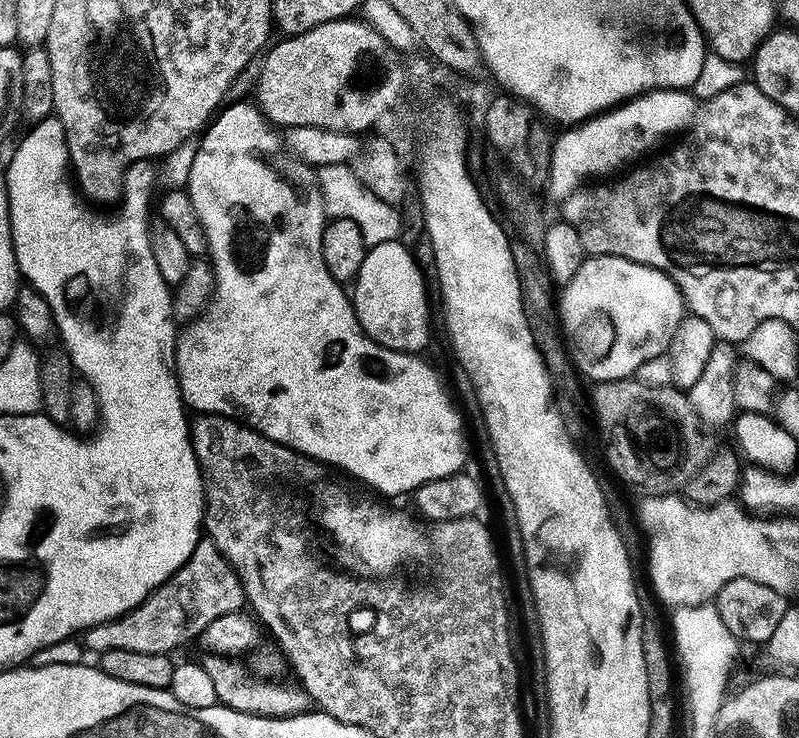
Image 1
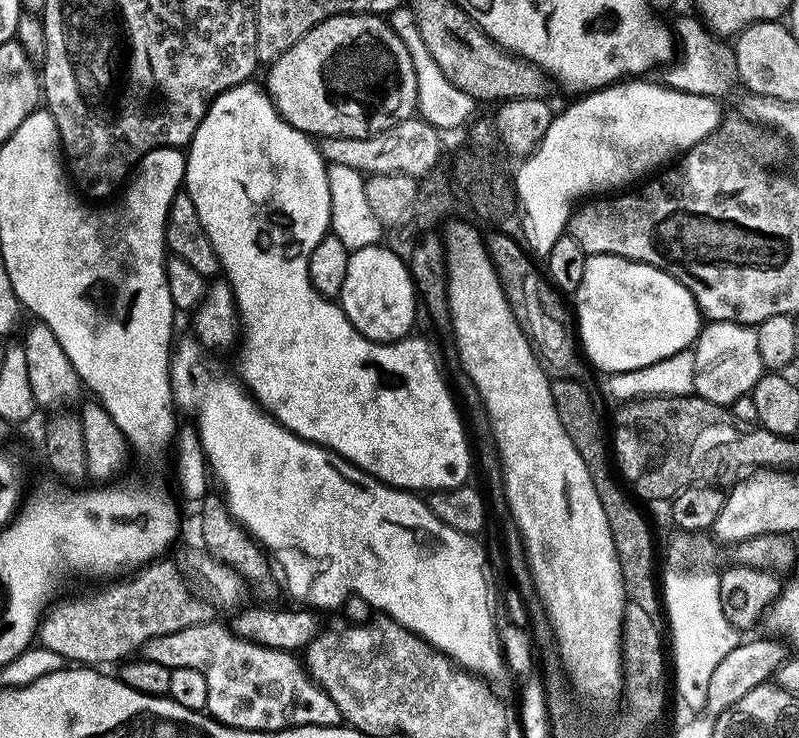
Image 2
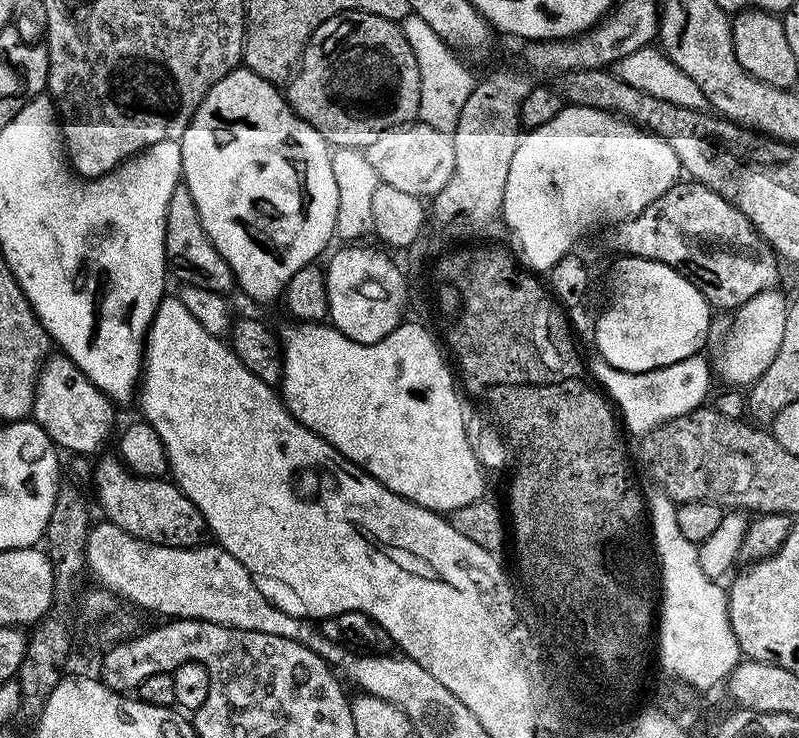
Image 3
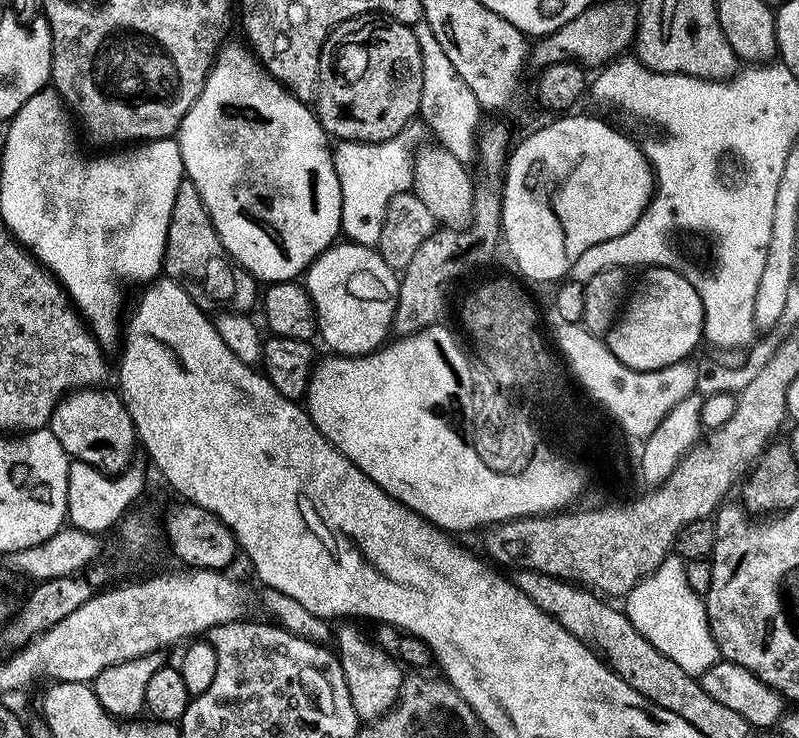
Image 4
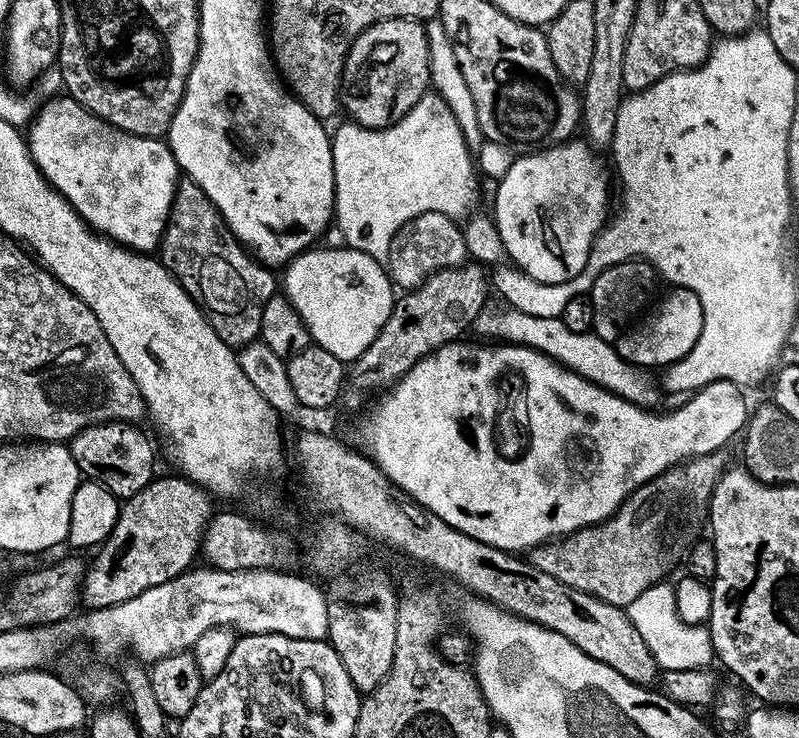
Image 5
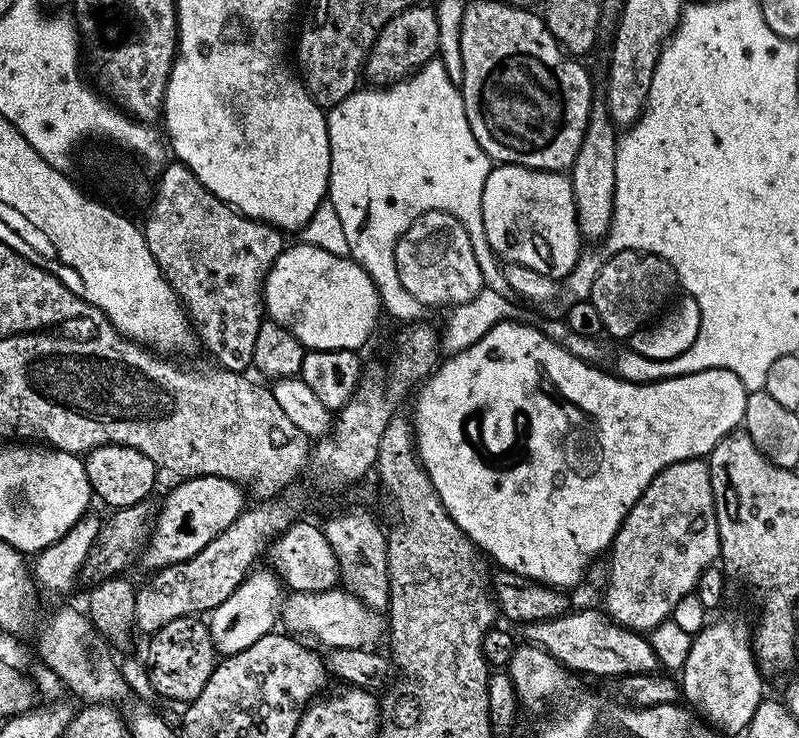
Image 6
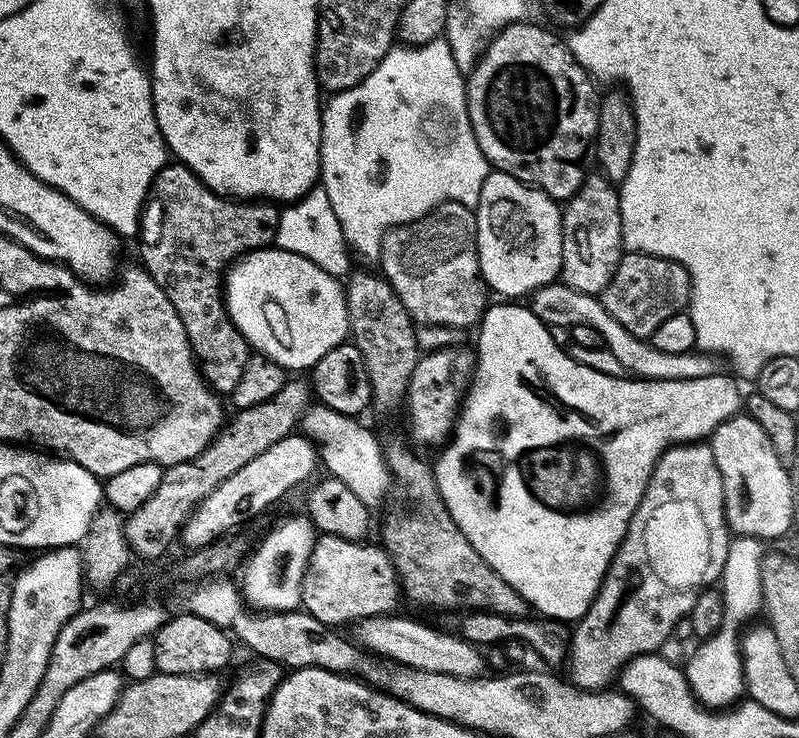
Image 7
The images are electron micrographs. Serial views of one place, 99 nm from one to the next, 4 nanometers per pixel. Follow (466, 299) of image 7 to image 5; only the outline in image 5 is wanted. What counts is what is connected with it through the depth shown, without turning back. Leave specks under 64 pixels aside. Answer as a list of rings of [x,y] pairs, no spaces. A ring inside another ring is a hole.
[[[427,212],[414,218],[394,238],[386,261],[386,271],[393,285],[400,290],[411,290],[443,268],[461,267],[469,259],[461,225],[453,217],[441,212]],[[440,243],[444,256],[432,256],[432,244]]]

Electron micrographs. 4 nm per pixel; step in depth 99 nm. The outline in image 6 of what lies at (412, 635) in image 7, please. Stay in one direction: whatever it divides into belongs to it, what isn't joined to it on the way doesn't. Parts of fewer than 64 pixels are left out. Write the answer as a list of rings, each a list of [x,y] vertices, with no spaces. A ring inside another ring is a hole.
[[[342,588],[320,592],[291,591],[281,603],[279,619],[289,633],[314,636],[328,650],[371,647],[386,628],[383,617],[375,609],[366,607],[357,596]]]

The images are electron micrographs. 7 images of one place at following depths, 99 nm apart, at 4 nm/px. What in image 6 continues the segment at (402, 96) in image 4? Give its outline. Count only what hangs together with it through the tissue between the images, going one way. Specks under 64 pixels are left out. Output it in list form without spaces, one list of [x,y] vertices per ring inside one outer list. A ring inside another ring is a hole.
[[[417,4],[400,11],[390,20],[376,36],[375,42],[365,61],[364,72],[371,83],[387,86],[396,83],[407,76],[411,76],[422,65],[433,59],[439,42],[439,28],[437,16],[433,7]]]

